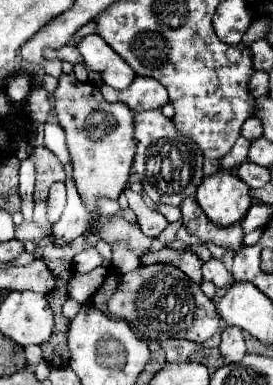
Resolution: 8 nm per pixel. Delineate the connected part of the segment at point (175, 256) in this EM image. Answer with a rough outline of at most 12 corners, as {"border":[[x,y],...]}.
{"border":[[192,251],[146,253],[144,265],[170,263],[202,283],[202,261]]}

